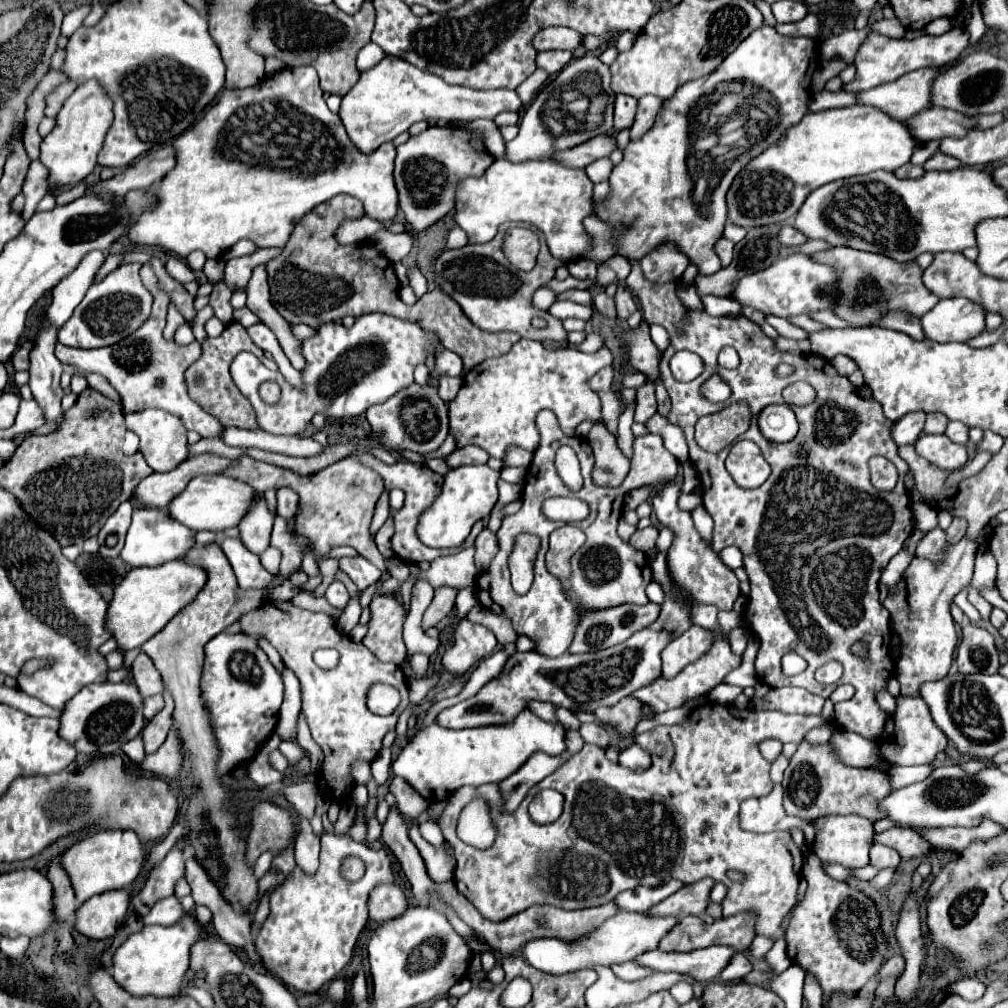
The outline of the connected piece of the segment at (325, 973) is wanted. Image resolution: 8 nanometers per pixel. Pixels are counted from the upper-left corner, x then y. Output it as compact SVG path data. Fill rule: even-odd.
M323 834L321 836L321 864L317 874L305 876L301 868L295 868L293 874L271 894L271 914L261 926L261 932L257 936L257 952L261 954L265 966L279 978L287 988L301 990L301 992L317 992L323 984L337 978L337 974L345 968L345 964L353 956L353 946L361 934L361 930L369 922L369 910L367 900L369 892L377 884L393 884L393 862L385 850L373 850L361 842L355 842L353 838L339 838L335 834ZM347 856L357 856L367 866L367 872L361 880L349 882L341 876L341 864Z

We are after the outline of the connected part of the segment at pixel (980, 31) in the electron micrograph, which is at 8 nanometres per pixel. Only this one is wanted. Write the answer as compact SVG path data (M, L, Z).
M975 2L975 4L973 4L973 6L971 6L970 8L972 18L967 26L967 30L970 34L970 45L979 42L987 31L981 11L980 13L977 12L977 9L980 10L978 4L979 4L978 2Z

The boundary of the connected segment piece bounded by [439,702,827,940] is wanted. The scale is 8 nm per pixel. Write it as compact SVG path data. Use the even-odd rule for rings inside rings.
M711 702L701 704L693 708L689 722L669 728L657 728L635 738L635 742L653 756L653 764L645 772L621 768L619 764L607 760L603 748L595 744L585 744L579 754L567 760L545 780L535 784L535 788L529 790L529 794L525 796L525 800L533 800L533 796L543 788L557 790L565 796L563 814L557 822L551 824L535 824L525 810L525 800L519 804L515 812L503 812L503 796L499 784L487 784L481 788L461 786L457 792L451 794L449 806L439 818L439 826L443 830L445 840L451 842L455 848L455 886L465 898L469 898L471 904L475 900L475 908L487 920L501 922L533 906L535 902L559 906L563 910L577 910L611 902L619 892L637 888L641 884L659 886L671 878L689 884L697 882L699 878L715 878L717 882L723 882L729 888L723 916L733 916L737 912L755 912L755 932L779 940L783 938L781 920L795 906L803 854L797 852L791 844L789 832L755 834L741 830L739 804L753 796L767 796L773 788L773 782L769 778L769 764L759 752L759 744L765 738L779 738L781 742L801 742L811 728L821 724L827 722L819 716L797 716L769 710L755 712L751 708L739 710L735 706ZM475 796L483 796L491 802L491 814L499 830L495 844L487 850L477 850L461 842L455 834L459 812ZM729 870L741 872L745 878L741 882L735 882L727 878Z

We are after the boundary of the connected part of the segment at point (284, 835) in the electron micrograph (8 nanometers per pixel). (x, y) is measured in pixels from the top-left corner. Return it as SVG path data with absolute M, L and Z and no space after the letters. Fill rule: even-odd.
M268 800L255 802L251 810L251 832L249 832L249 846L247 846L247 862L253 866L253 860L257 860L265 851L270 851L274 856L285 852L293 842L297 834L297 824L293 820L293 814L277 804Z

